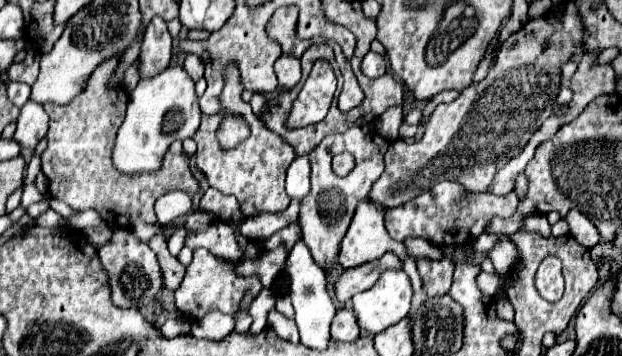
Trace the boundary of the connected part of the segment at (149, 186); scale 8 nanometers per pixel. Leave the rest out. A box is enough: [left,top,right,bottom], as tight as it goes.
[41,58,201,226]

